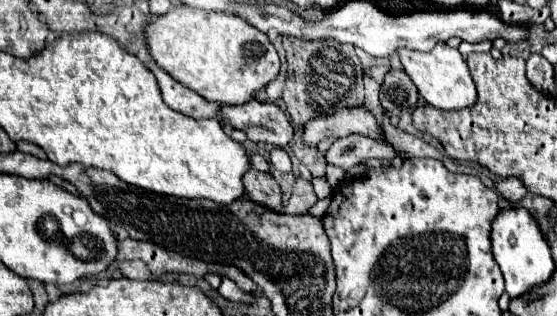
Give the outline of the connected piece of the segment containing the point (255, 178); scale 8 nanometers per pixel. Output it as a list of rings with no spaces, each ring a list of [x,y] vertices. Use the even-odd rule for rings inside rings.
[[[249,168],[243,176],[245,184],[245,196],[253,202],[261,202],[263,206],[269,206],[277,212],[281,212],[281,190],[275,178],[267,172],[259,172],[255,168]]]

